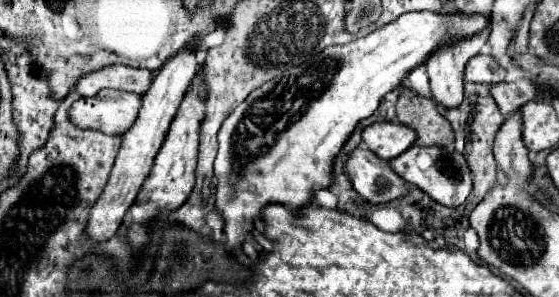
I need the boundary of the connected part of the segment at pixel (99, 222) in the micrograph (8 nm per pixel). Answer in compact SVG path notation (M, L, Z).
M195 39L187 41L187 45L161 67L159 75L155 77L155 81L151 85L151 91L147 91L147 95L143 95L143 107L139 109L139 117L137 117L135 125L123 135L123 145L115 159L111 177L109 177L103 193L99 195L99 199L95 201L95 205L89 211L89 219L87 219L87 227L85 227L85 233L89 239L107 241L119 231L127 209L133 205L141 185L145 183L145 179L151 173L153 159L165 141L165 135L169 131L173 117L175 117L191 81L193 81L193 77L199 71L195 51L197 51Z

